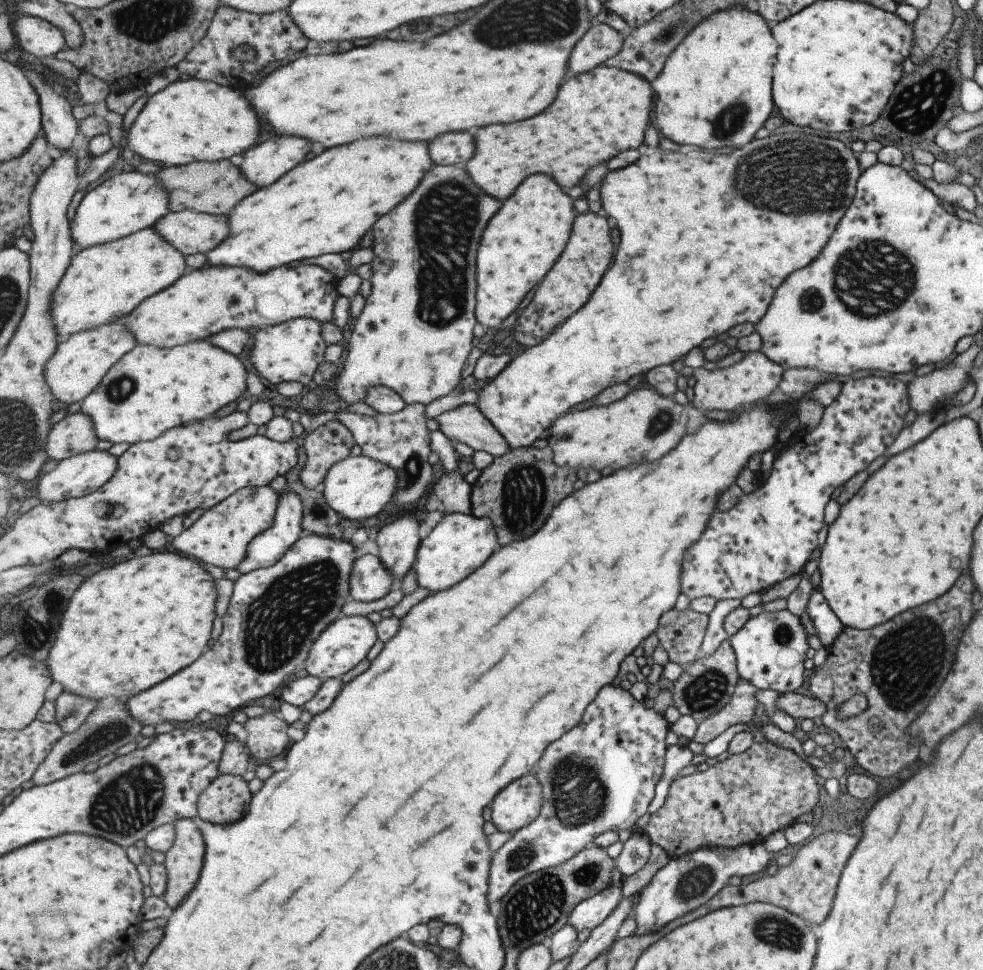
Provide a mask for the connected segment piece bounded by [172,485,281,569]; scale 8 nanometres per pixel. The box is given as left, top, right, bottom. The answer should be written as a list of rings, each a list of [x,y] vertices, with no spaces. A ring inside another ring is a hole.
[[[271,486],[247,487],[235,492],[204,513],[173,539],[174,548],[185,556],[214,564],[221,569],[235,568],[246,559],[249,545],[262,532],[274,526],[281,496]]]

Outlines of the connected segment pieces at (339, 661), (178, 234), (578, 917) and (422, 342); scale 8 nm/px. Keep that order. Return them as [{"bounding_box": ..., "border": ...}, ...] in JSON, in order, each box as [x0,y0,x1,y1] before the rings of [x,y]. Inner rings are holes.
[{"bounding_box":[306,615,379,683],"border":[[[343,615],[331,623],[318,638],[307,659],[306,670],[309,675],[319,677],[323,683],[335,677],[342,677],[367,658],[367,654],[379,639],[378,626],[373,624],[367,615]]]},{"bounding_box":[155,209,231,256],"border":[[[185,209],[179,212],[171,211],[156,224],[155,228],[171,244],[174,244],[175,248],[178,248],[187,256],[197,254],[197,252],[207,256],[208,253],[231,236],[230,218],[228,216],[217,216],[193,209]]]},{"bounding_box":[567,886,623,932],"border":[[[608,886],[605,891],[579,903],[571,913],[567,925],[579,932],[589,928],[597,928],[616,908],[623,899],[622,887]]]},{"bounding_box":[336,165,503,405],"border":[[[439,165],[434,166],[422,180],[422,183],[414,190],[414,194],[405,199],[397,208],[389,213],[389,216],[383,216],[383,220],[379,220],[379,224],[375,224],[375,254],[377,258],[373,260],[373,288],[371,294],[366,299],[361,316],[358,316],[354,325],[354,331],[348,340],[348,356],[344,362],[344,368],[337,378],[336,391],[341,400],[348,404],[363,401],[367,391],[375,385],[383,385],[395,389],[406,401],[407,405],[415,403],[431,404],[433,400],[445,396],[445,394],[453,395],[459,386],[459,380],[463,378],[463,369],[471,351],[475,348],[473,340],[475,340],[475,332],[473,328],[477,326],[478,317],[474,308],[478,304],[478,252],[479,244],[482,243],[483,232],[490,224],[490,220],[502,208],[503,202],[497,197],[490,194],[483,194],[483,189],[477,186],[473,177],[469,174],[466,166],[462,165]]]}]

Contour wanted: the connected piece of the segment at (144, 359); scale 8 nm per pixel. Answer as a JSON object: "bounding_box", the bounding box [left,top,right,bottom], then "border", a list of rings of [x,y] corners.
{"bounding_box":[77,339,247,444],"border":[[[210,339],[198,340],[173,348],[159,348],[153,345],[138,344],[133,351],[127,353],[115,363],[106,374],[102,383],[77,407],[86,412],[94,420],[96,433],[101,440],[112,444],[147,442],[155,440],[163,433],[203,421],[223,406],[237,402],[241,396],[247,395],[247,368],[235,353],[214,345]]]}

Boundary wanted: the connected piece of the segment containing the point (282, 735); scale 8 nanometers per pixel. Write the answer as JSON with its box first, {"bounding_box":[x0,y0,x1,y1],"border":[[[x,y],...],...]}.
{"bounding_box":[242,712,291,762],"border":[[[271,712],[249,719],[244,725],[242,737],[248,744],[252,757],[265,762],[283,754],[291,740],[287,723]]]}

